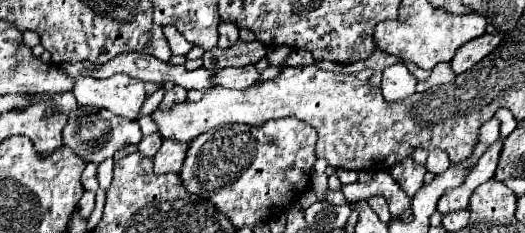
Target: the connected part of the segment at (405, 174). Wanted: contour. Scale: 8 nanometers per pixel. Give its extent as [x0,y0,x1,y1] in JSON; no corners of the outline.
[390,159,426,197]

